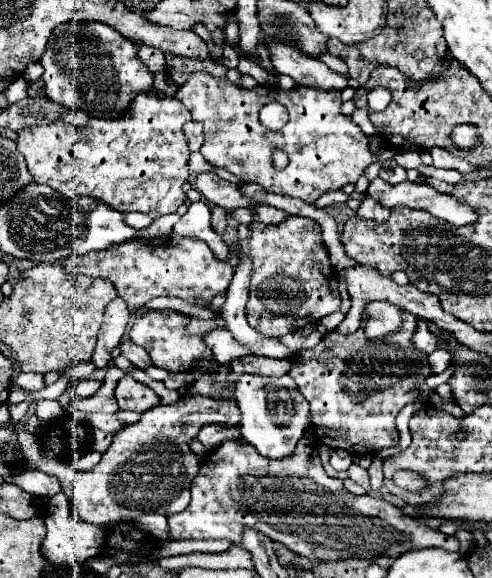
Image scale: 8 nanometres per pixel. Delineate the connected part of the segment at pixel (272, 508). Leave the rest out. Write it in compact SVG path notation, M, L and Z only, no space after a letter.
M303 436L301 442L299 442L299 446L297 446L297 450L295 450L295 454L293 454L291 458L285 458L285 460L263 458L261 454L255 452L253 446L247 446L247 442L243 442L243 440L225 440L223 446L215 448L213 452L209 452L209 454L205 456L199 474L197 474L195 480L191 482L191 504L189 504L183 512L169 516L169 528L171 528L171 534L173 534L175 540L185 540L185 538L195 538L195 540L219 538L219 540L223 540L223 538L225 538L225 540L231 540L233 544L241 544L241 540L243 540L243 530L245 530L245 528L255 528L257 532L261 532L263 536L271 538L273 542L285 544L291 552L295 552L295 554L299 554L299 556L303 556L303 558L309 558L309 560L319 560L319 562L325 562L325 560L339 560L339 558L389 558L389 560L395 560L397 556L401 556L403 552L413 550L413 548L445 548L445 550L449 550L449 552L459 552L459 540L457 540L455 536L445 536L445 534L441 534L439 530L427 526L423 518L409 518L409 516L405 516L399 508L391 506L389 502L385 502L385 500L379 498L379 496L367 496L367 494L365 494L365 496L355 496L355 494L347 492L345 486L343 486L343 480L333 478L333 476L329 476L329 474L325 472L323 462L321 462L321 458L319 458L319 440L317 440L315 436Z

